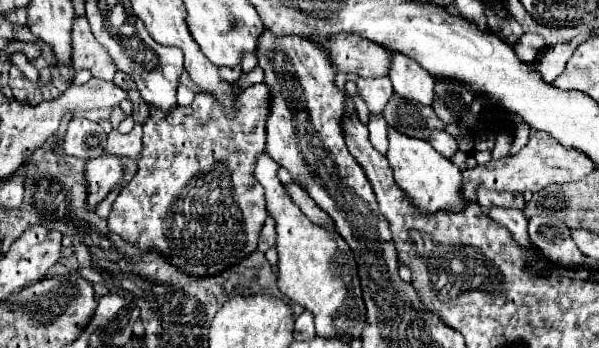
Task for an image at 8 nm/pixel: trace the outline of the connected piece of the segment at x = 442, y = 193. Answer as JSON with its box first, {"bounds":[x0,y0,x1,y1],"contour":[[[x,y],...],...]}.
{"bounds":[387,128,465,212],"contour":[[[389,128],[389,150],[387,160],[395,172],[395,182],[403,192],[409,194],[409,198],[423,210],[423,212],[435,212],[435,210],[463,210],[465,200],[459,196],[461,190],[461,170],[435,152],[427,140],[403,136],[401,132],[395,132]]]}

